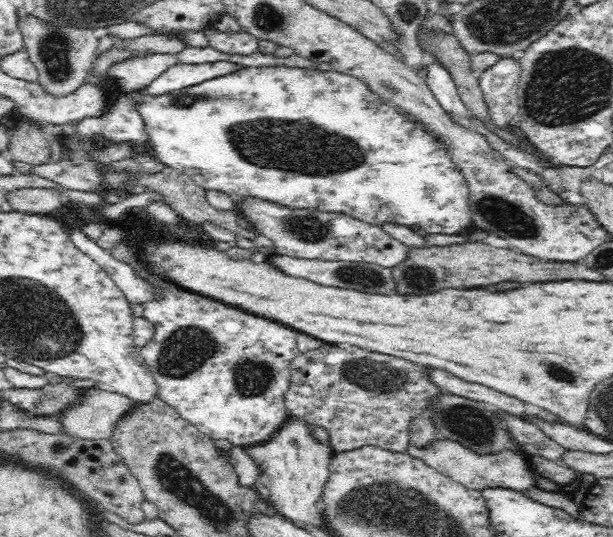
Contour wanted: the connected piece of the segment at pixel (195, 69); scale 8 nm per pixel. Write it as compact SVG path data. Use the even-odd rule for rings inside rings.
M215 61L214 63L177 63L164 71L155 81L142 89L147 95L163 95L183 88L193 87L215 76L230 74L239 71L245 66L229 61Z

